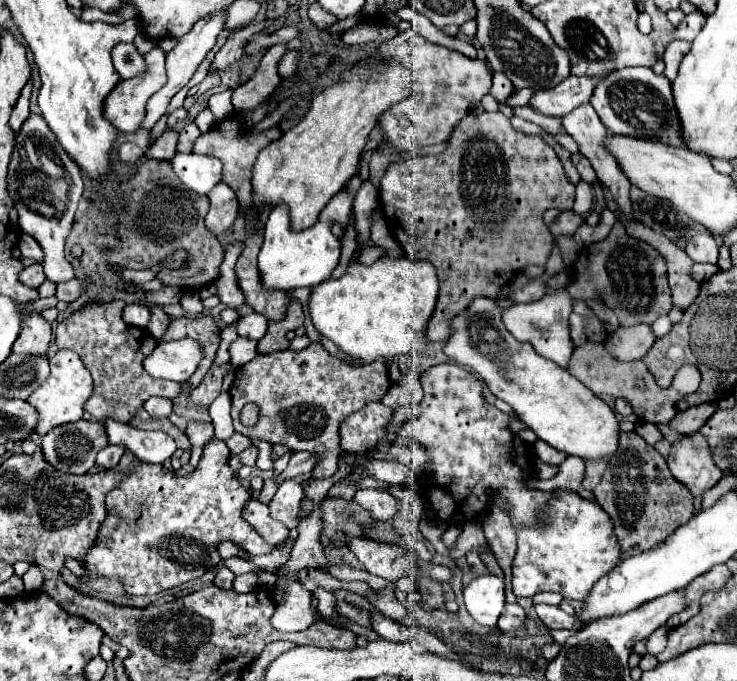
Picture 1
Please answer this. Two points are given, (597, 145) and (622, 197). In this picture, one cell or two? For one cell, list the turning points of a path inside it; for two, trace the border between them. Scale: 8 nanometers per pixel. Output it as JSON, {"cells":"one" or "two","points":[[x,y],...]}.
{"cells":"one","points":[[623,190]]}

